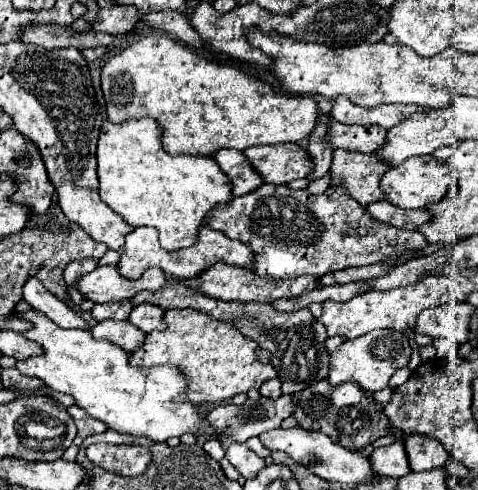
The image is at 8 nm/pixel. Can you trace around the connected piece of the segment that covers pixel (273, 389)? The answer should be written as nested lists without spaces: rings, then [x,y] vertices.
[[[274,378],[264,382],[259,391],[263,397],[277,399],[282,395],[281,387],[281,381],[278,378]]]

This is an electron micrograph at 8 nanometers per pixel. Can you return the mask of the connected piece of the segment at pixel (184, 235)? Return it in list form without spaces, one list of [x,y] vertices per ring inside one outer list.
[[[138,119],[138,121],[124,121],[120,125],[106,121],[100,129],[98,139],[98,179],[100,179],[100,197],[102,201],[112,207],[126,223],[130,225],[148,225],[158,229],[160,245],[168,251],[178,251],[194,245],[198,241],[198,229],[206,223],[208,211],[216,205],[226,205],[234,199],[230,179],[218,167],[212,157],[190,157],[178,155],[172,157],[162,147],[162,127],[154,119]]]

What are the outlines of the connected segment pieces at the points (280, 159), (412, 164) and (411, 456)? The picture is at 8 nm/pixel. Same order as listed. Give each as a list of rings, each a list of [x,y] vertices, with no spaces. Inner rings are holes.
[[[296,143],[250,147],[244,151],[244,155],[254,165],[254,169],[258,169],[264,181],[272,185],[308,177],[310,169],[314,169],[306,149]]]
[[[422,155],[422,157],[410,157],[402,165],[392,167],[382,177],[380,185],[392,205],[398,205],[402,209],[422,209],[432,203],[438,203],[456,185],[456,181],[454,173],[450,173],[442,161],[436,161],[432,155]]]
[[[426,435],[406,437],[406,453],[412,471],[428,471],[444,467],[444,463],[448,461],[448,453],[442,447],[442,443]]]

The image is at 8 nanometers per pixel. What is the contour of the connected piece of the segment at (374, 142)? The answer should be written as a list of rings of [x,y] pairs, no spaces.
[[[332,121],[328,143],[334,149],[376,153],[386,143],[386,129],[374,125],[342,125],[338,121]]]

